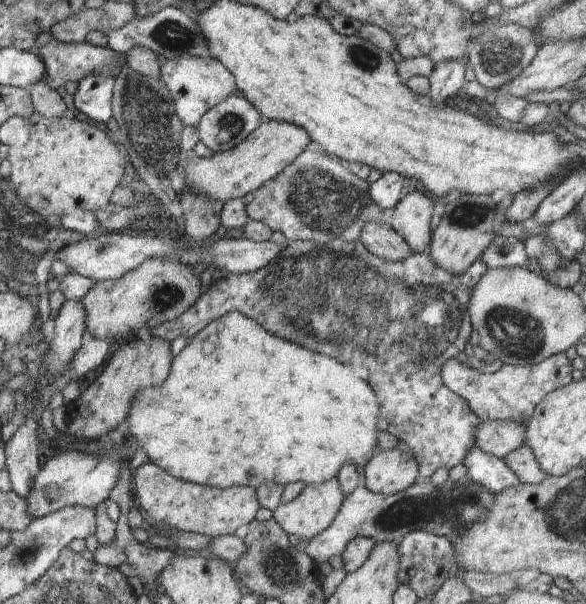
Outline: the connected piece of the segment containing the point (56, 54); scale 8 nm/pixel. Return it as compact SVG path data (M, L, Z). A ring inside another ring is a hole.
M50 39L48 43L39 48L37 54L44 63L45 72L47 73L46 84L56 90L64 86L66 82L78 82L92 71L99 73L111 73L115 64L119 64L119 69L127 64L125 55L115 53L108 47L95 47L89 43L63 43L56 39Z

